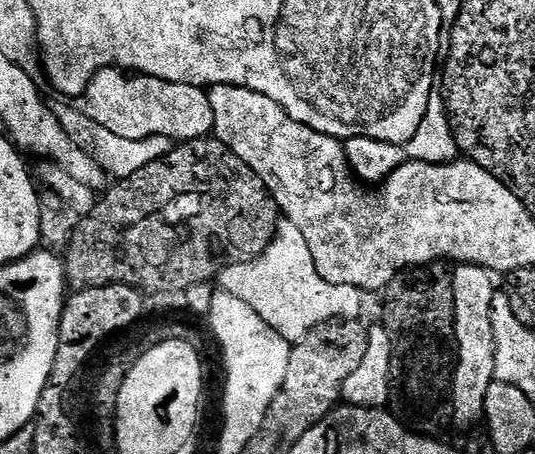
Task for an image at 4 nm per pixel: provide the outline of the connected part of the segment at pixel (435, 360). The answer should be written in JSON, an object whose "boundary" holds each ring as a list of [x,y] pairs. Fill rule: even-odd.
{"boundary":[[[423,264],[420,268],[405,268],[384,289],[386,305],[382,308],[381,327],[386,329],[392,342],[392,370],[390,371],[389,411],[393,412],[407,428],[419,436],[437,437],[446,427],[451,427],[454,402],[450,392],[454,388],[456,345],[454,342],[453,278],[449,267]]]}

